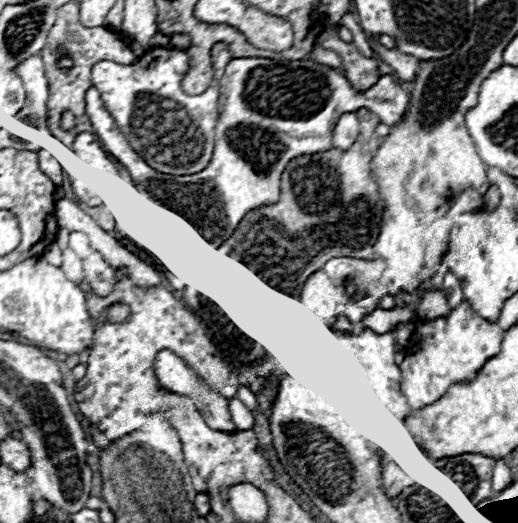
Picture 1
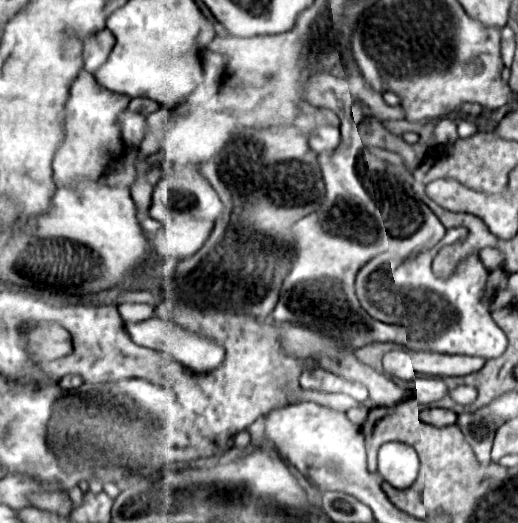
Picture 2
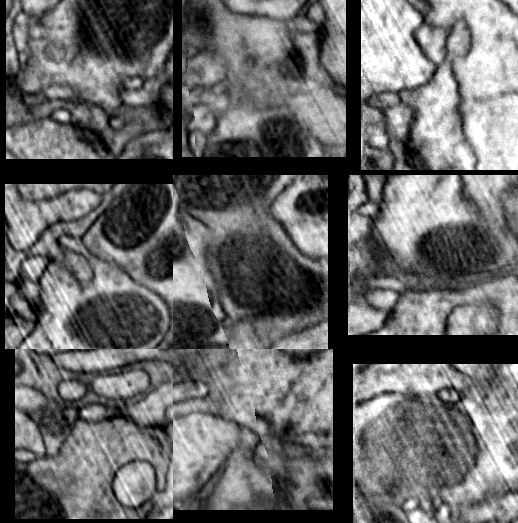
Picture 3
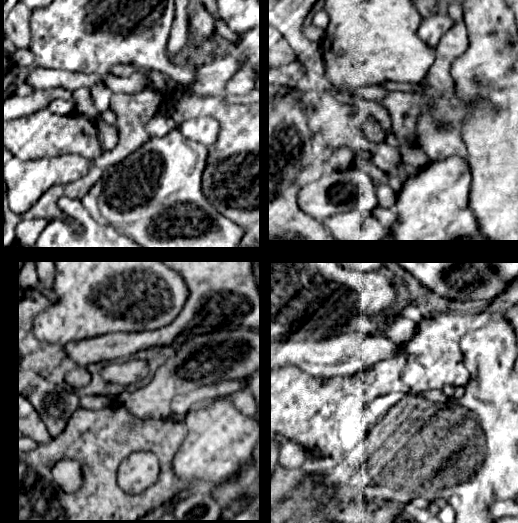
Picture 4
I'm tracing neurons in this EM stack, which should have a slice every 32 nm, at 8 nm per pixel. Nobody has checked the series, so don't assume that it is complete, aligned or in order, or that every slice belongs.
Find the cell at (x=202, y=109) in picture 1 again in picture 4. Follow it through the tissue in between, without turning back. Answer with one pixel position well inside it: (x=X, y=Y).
(x=89, y=303)

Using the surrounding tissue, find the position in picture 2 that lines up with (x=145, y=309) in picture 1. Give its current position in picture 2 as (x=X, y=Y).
(x=271, y=353)

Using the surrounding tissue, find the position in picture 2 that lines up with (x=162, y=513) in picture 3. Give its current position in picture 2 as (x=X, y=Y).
(x=371, y=494)

